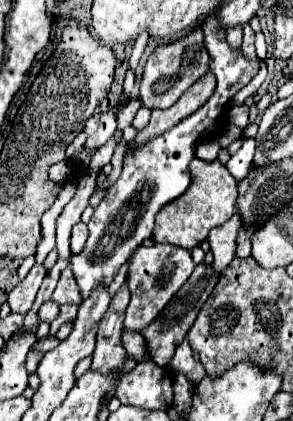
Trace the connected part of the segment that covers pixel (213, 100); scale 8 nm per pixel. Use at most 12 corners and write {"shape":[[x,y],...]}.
{"shape":[[204,30],[216,90],[136,150],[70,262],[84,298],[152,236],[190,184],[196,146],[260,68]]}

